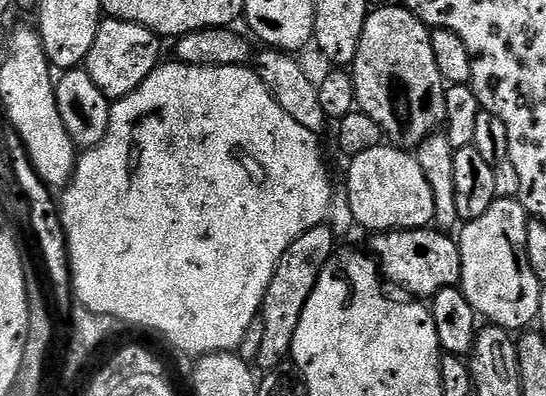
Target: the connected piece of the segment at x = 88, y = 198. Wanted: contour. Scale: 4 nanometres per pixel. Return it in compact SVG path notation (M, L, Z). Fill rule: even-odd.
M179 62L161 63L146 78L146 82L142 82L142 86L138 86L138 90L134 90L130 94L119 97L112 104L112 114L110 116L110 126L108 133L102 143L97 148L85 151L83 155L76 161L76 172L72 175L72 183L63 189L62 195L58 200L58 211L60 221L64 227L64 233L68 239L68 262L72 270L72 290L75 299L78 301L79 307L87 308L90 312L97 312L100 317L109 318L113 316L116 320L125 320L128 324L137 324L140 328L153 328L156 332L161 332L174 347L180 352L189 352L192 358L208 356L211 352L236 352L240 344L246 338L246 334L250 330L252 324L257 323L258 317L261 315L264 307L264 295L270 286L270 282L274 278L274 270L278 266L278 262L282 258L282 254L286 254L286 250L290 250L290 246L297 240L306 230L314 230L319 224L328 224L337 233L343 234L354 228L352 211L348 205L347 195L340 194L336 200L336 192L332 189L332 176L328 173L328 168L324 165L324 156L320 153L320 140L318 136L308 130L306 126L296 122L290 115L286 114L282 106L278 104L272 96L270 89L264 85L262 78L256 70L248 66L222 66L221 68L203 68L202 66L194 66L193 64L181 64Z

